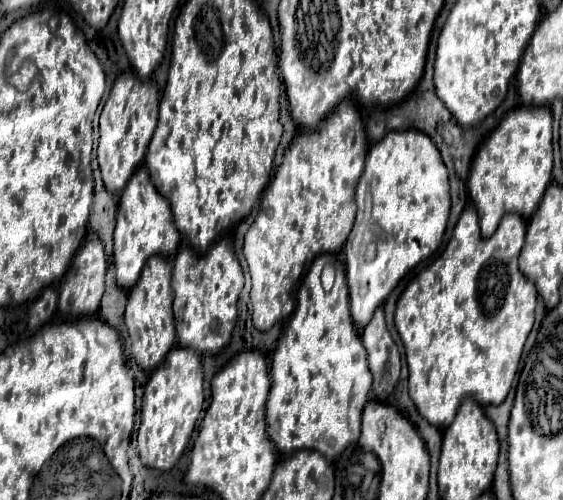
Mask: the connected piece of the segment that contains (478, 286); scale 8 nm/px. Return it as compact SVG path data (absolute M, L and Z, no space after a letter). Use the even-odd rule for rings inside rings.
M468 204L444 252L404 288L396 302L394 324L406 350L406 362L410 370L410 398L422 418L438 428L450 426L464 396L472 396L478 404L488 406L502 404L510 392L526 336L534 324L538 296L534 284L518 270L518 254L522 250L524 236L524 218L518 214L504 214L496 232L490 238L484 238L481 236L476 209Z

